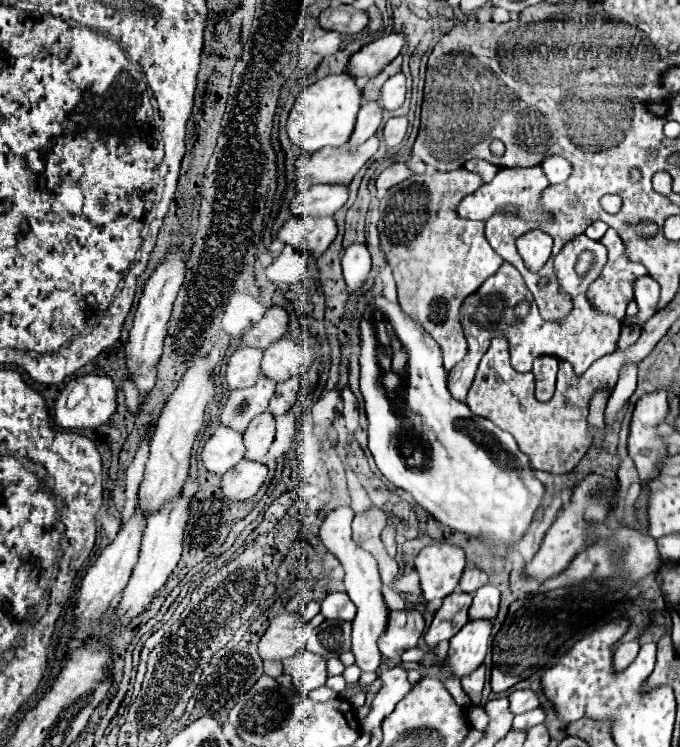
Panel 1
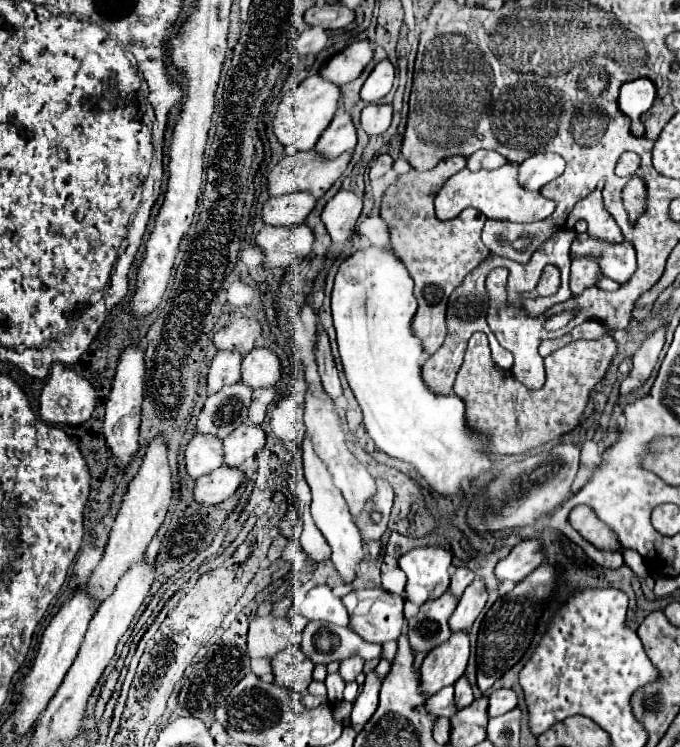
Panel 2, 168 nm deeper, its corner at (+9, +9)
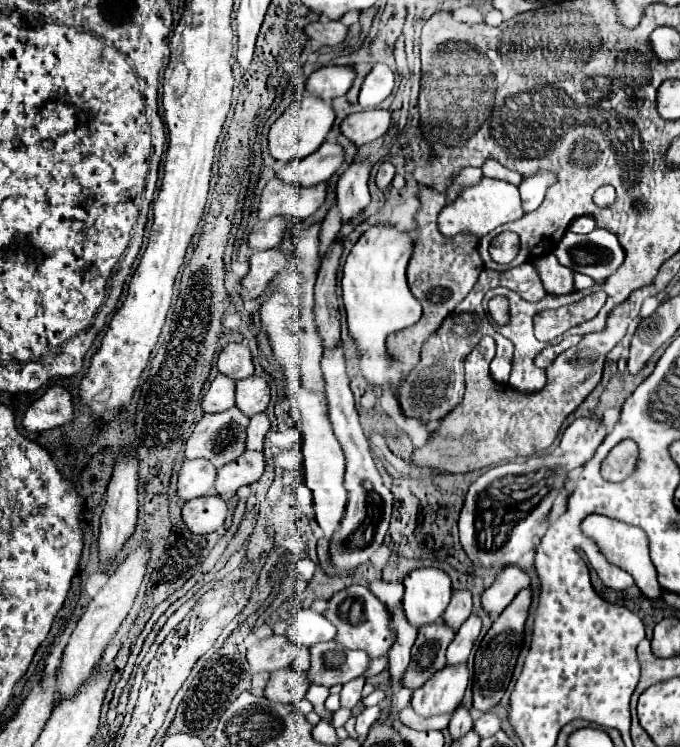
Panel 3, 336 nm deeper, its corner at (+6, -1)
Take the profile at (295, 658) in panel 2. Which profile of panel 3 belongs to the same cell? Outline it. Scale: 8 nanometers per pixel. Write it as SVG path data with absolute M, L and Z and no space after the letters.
M286 668L272 672L264 696L270 698L270 702L278 704L298 704L306 696L308 686L310 682L306 674L298 674L292 668Z

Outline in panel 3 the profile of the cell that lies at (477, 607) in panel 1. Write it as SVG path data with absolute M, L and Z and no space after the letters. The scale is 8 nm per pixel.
M474 614L460 626L460 630L456 632L452 644L448 646L446 664L456 666L456 664L462 664L462 662L468 660L470 650L472 650L472 646L474 646L474 642L476 642L478 634L480 634L480 626L482 626L482 622L480 622L480 618L474 616Z

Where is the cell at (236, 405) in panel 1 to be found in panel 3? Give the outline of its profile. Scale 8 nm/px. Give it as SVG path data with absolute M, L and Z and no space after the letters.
M230 408L222 414L208 414L202 416L200 422L194 426L188 442L186 442L186 450L184 450L184 458L186 460L194 460L194 458L206 458L210 460L216 468L222 468L224 464L234 462L242 452L244 452L244 440L246 440L246 426L248 420L238 408Z

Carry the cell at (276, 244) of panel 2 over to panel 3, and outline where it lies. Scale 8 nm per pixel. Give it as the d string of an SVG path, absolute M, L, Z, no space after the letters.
M274 248L274 250L262 250L262 252L254 252L250 258L250 270L248 274L242 278L242 288L246 290L244 300L254 300L258 298L264 288L268 286L268 282L282 272L286 266L286 256Z

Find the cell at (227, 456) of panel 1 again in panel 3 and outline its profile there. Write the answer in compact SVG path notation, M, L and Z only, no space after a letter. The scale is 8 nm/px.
M194 460L182 464L178 472L178 496L188 502L192 498L208 496L214 490L214 478L216 478L216 468L210 466L206 460Z

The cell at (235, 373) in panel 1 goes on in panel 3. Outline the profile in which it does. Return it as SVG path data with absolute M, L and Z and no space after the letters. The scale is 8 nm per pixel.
M218 374L202 398L202 404L200 404L202 412L216 414L216 412L224 412L224 410L232 408L234 390L236 390L236 382L230 382L230 378L226 378L224 374Z

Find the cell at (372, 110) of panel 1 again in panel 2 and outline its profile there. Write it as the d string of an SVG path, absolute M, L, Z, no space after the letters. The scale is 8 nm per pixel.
M337 110L335 120L329 124L327 132L319 138L317 150L325 156L339 156L345 150L353 150L357 146L357 130L353 118L345 110Z

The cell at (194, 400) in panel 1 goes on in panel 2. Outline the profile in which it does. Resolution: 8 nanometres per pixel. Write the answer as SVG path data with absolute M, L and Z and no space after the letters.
M159 432L149 444L147 444L147 452L141 460L139 472L135 474L135 478L129 482L127 492L123 496L121 508L115 516L111 534L109 534L109 542L107 542L107 550L103 554L103 560L99 562L99 566L93 570L91 578L89 578L89 592L99 600L99 604L113 592L119 576L135 562L139 560L139 556L147 550L149 542L153 540L155 532L159 530L159 526L165 520L171 496L173 496L173 482L171 482L171 468L169 468L169 460L167 460L167 438L163 436L163 432Z

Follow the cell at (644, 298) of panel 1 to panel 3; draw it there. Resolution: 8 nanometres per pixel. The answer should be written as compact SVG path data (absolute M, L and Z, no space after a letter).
M596 228L590 234L566 232L558 242L554 256L562 266L582 272L596 282L604 282L604 278L622 264L624 250L612 232Z

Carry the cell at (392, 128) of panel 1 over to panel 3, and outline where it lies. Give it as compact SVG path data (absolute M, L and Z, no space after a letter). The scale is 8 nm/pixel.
M362 110L346 116L342 120L342 134L354 144L364 146L380 136L384 136L390 128L390 112L388 110Z

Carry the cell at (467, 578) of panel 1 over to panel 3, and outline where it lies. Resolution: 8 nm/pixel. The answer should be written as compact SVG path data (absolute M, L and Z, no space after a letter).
M454 590L452 600L442 616L444 624L456 632L470 614L472 614L472 594L468 590Z

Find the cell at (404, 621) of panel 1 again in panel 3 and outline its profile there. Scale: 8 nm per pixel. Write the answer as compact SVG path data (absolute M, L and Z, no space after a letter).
M352 584L352 586L336 592L330 598L328 608L324 610L324 616L336 626L334 640L340 642L348 650L364 650L370 658L380 658L390 650L390 646L394 642L394 634L390 630L388 608L366 586Z

